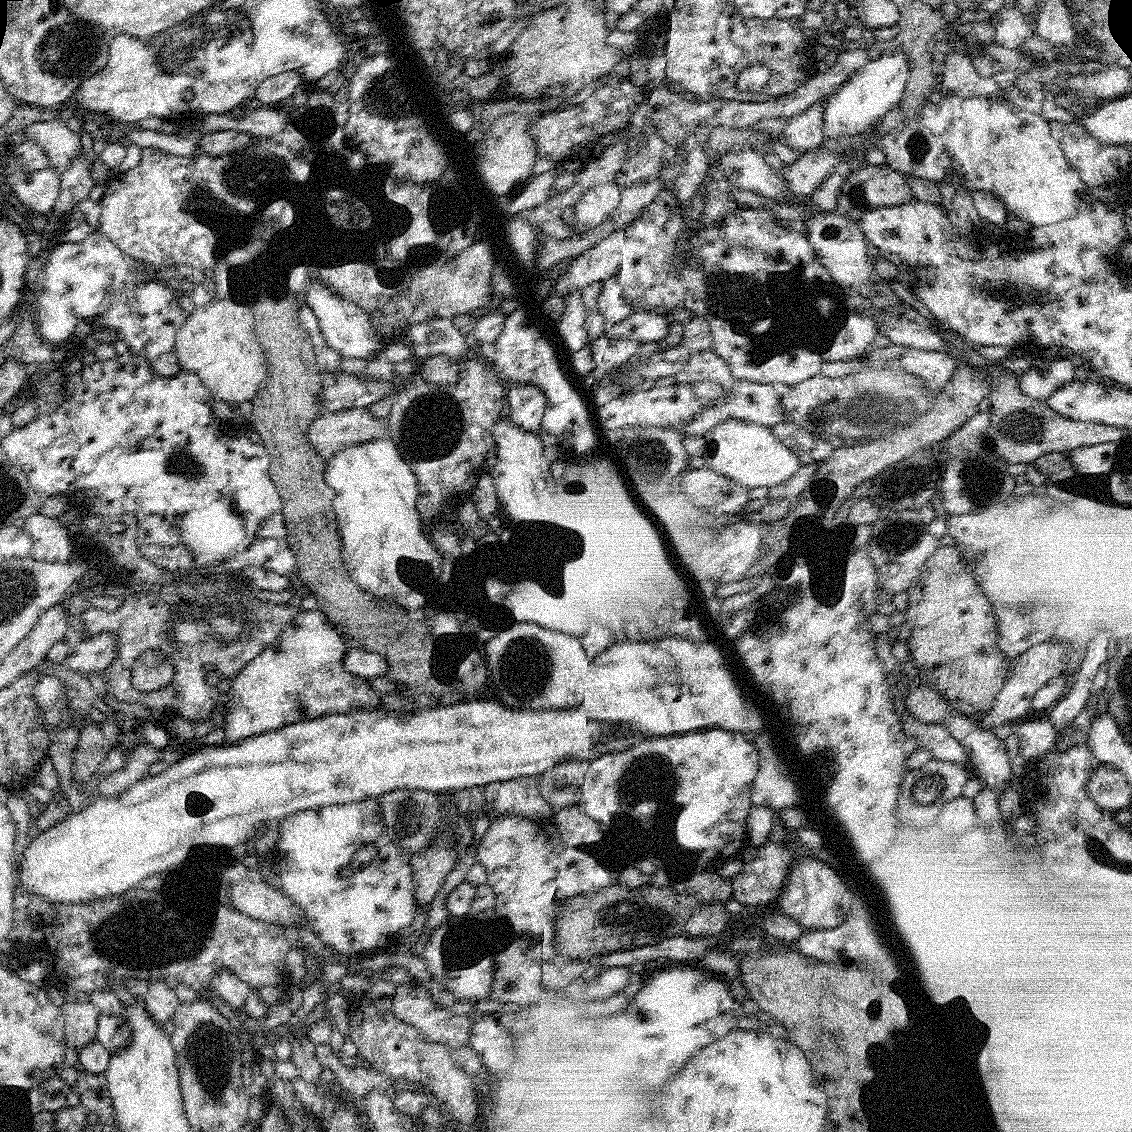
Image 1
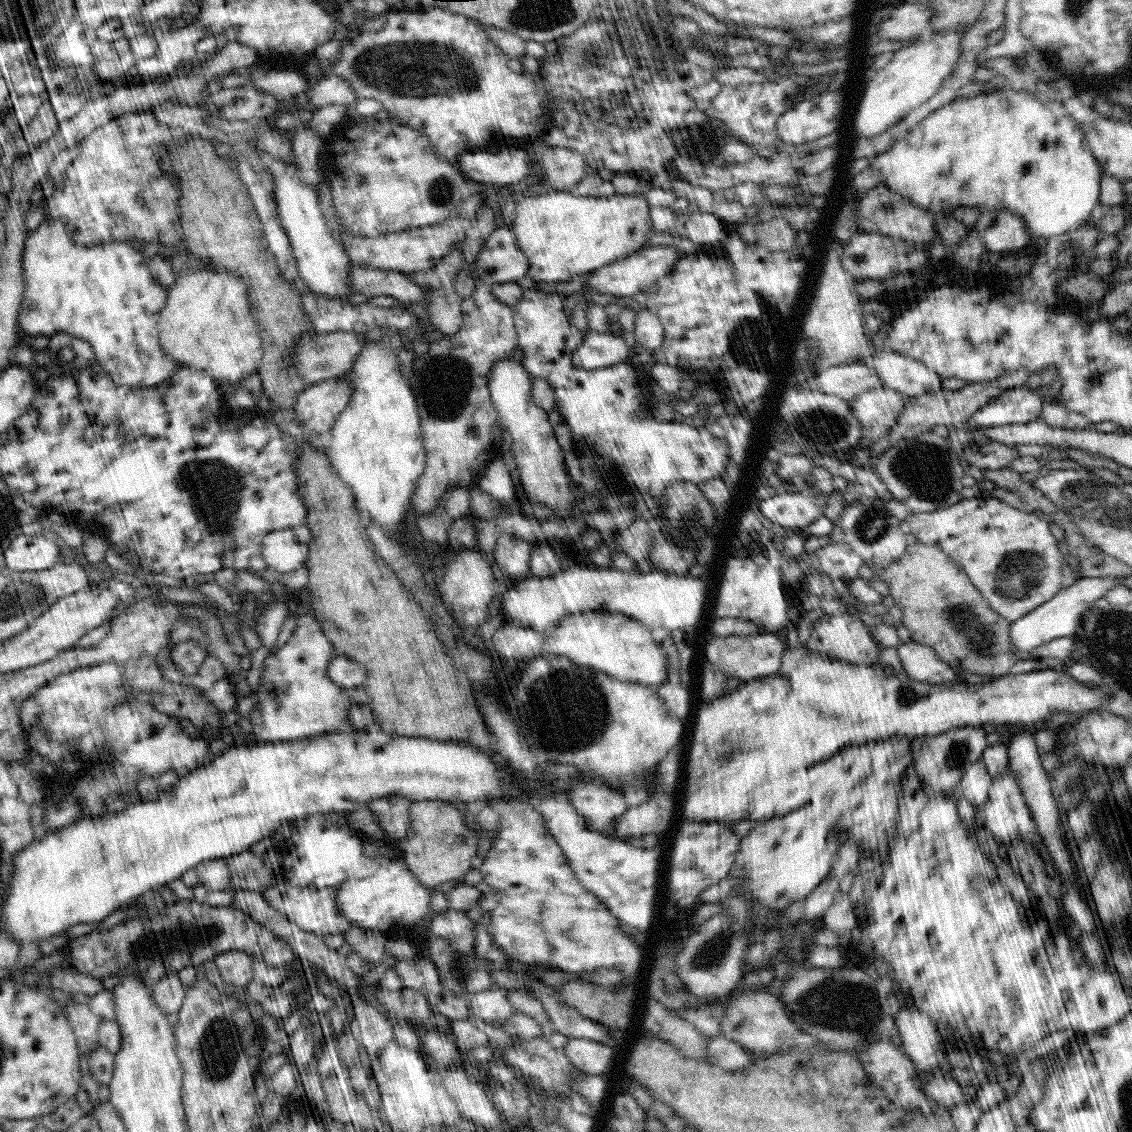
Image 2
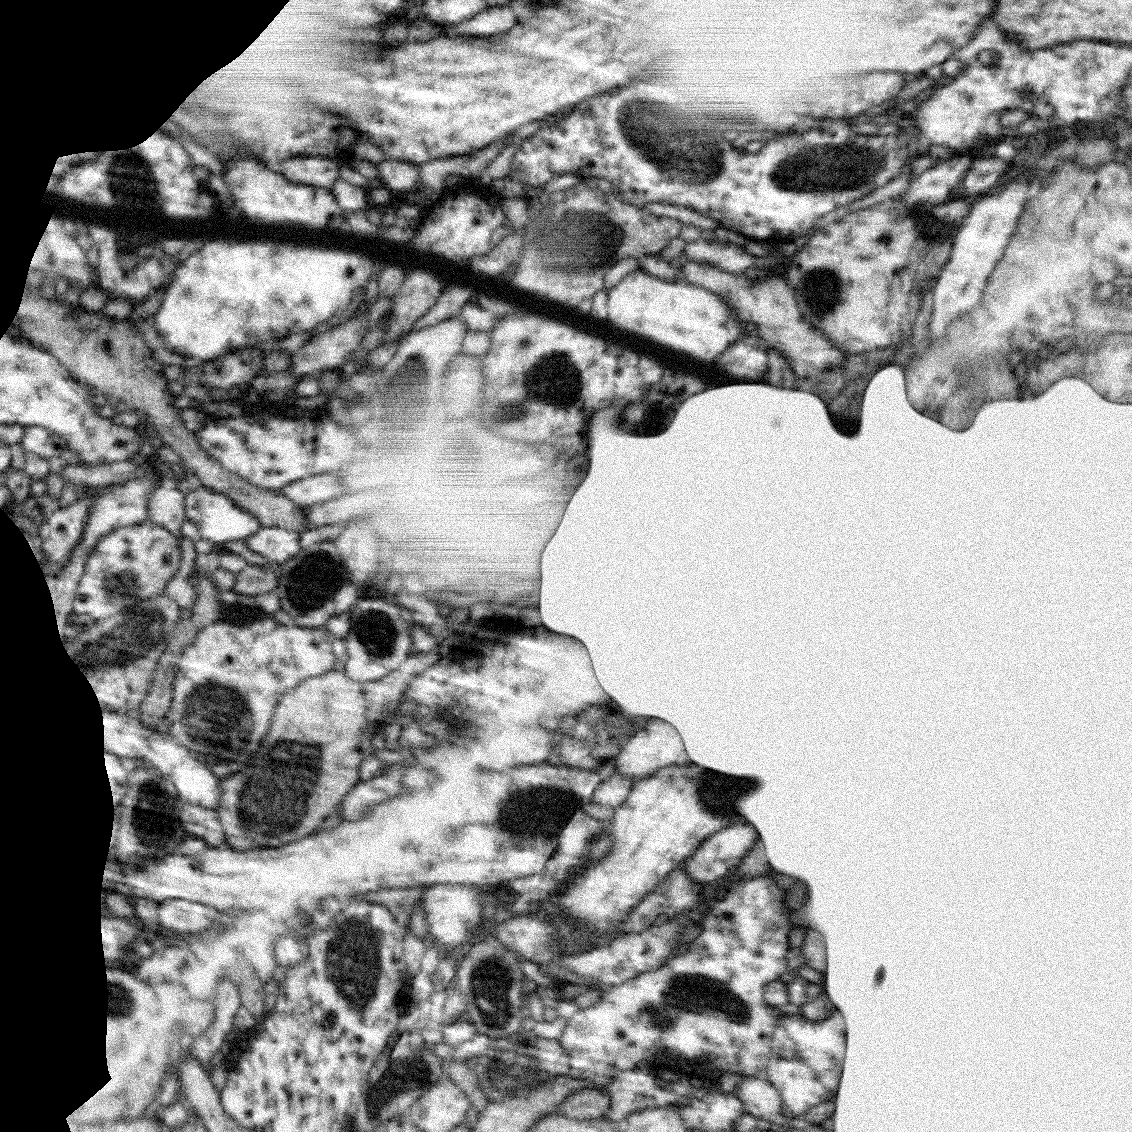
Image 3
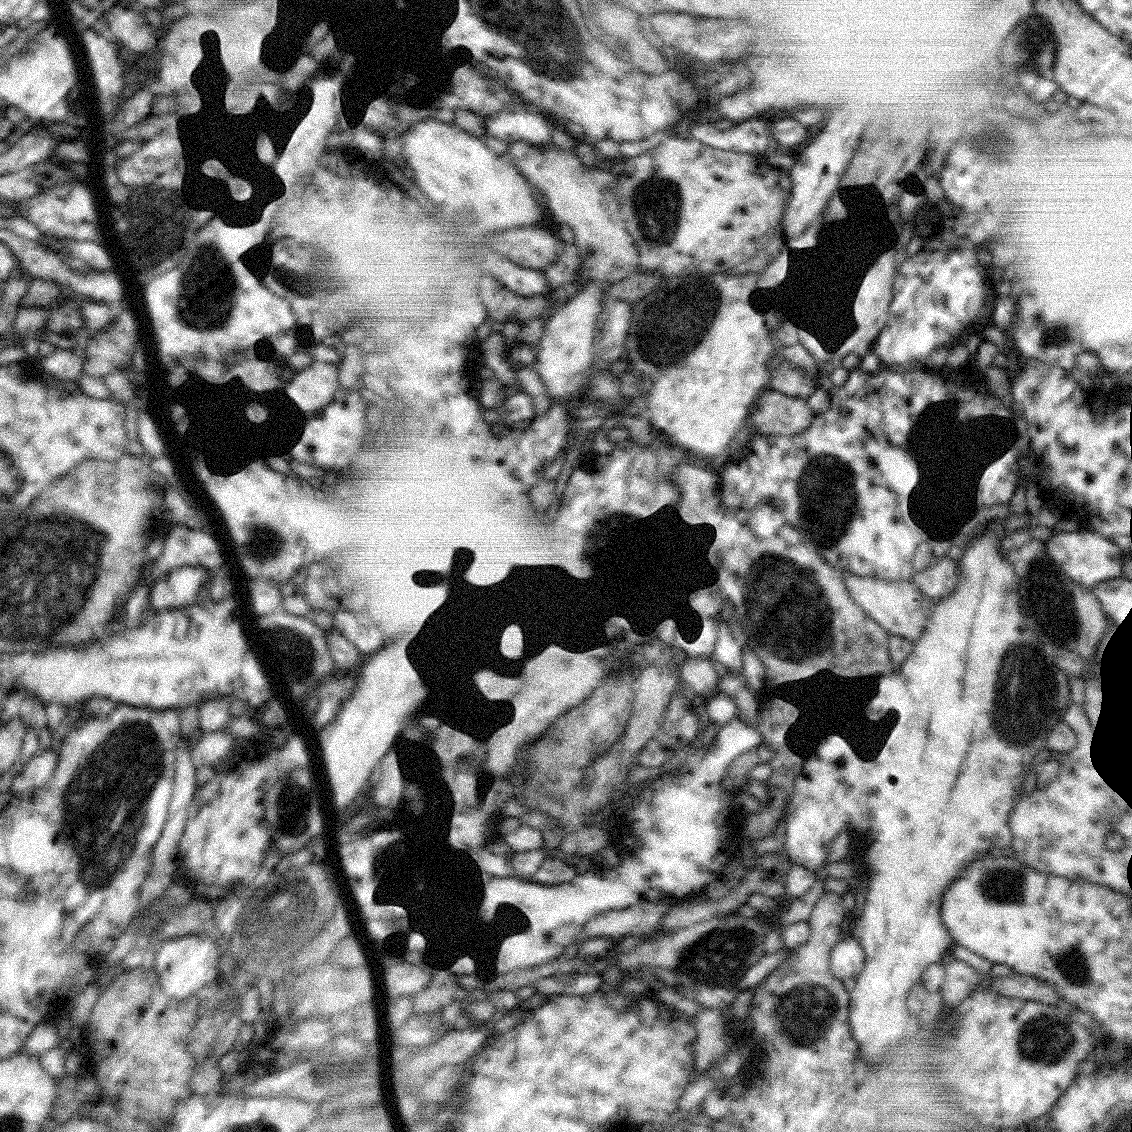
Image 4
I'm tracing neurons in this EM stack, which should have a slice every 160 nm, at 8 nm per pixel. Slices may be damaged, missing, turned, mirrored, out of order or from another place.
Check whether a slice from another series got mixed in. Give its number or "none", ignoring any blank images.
none

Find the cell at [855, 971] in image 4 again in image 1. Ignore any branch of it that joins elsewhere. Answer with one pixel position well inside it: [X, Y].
[161, 1001]

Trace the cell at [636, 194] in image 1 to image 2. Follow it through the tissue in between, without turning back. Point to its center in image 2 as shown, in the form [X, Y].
[631, 276]

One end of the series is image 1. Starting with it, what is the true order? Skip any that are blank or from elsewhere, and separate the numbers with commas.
1, 2, 3, 4

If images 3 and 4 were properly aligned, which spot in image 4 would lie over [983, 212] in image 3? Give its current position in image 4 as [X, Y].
[807, 171]

